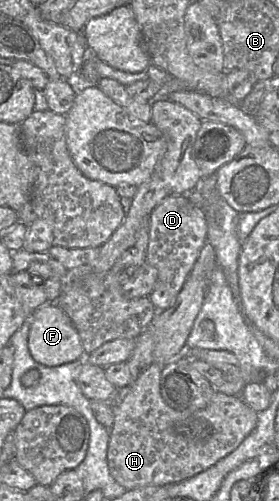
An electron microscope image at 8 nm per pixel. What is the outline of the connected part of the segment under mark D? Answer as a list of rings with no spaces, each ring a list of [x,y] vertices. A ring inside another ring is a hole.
[[[186,194],[167,196],[152,210],[146,262],[157,269],[158,278],[148,298],[158,311],[175,302],[206,243],[206,237],[205,212],[202,207],[194,205]]]

